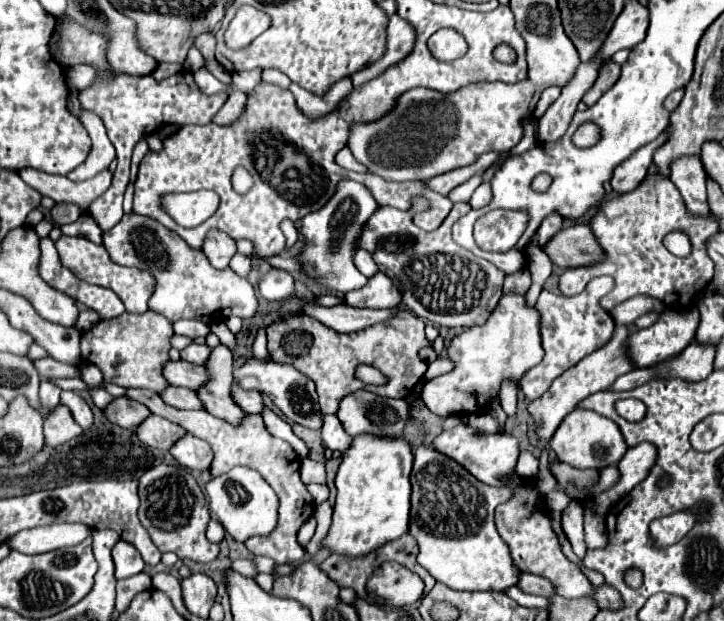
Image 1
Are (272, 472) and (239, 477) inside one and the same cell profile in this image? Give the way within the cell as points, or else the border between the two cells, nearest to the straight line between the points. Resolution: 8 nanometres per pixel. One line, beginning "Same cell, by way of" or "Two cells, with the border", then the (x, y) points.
Two cells, with the border (212, 476), (220, 476), (227, 473), (231, 466), (234, 465), (244, 465), (244, 467), (256, 470), (271, 485), (275, 494), (277, 494), (278, 512)

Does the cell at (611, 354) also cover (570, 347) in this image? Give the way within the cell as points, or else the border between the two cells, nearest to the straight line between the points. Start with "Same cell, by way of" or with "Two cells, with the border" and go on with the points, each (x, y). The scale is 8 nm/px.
Two cells, with the border (543, 395), (551, 386), (553, 380), (561, 376), (565, 370), (576, 366), (589, 354), (604, 348), (605, 344), (611, 341), (616, 325)

